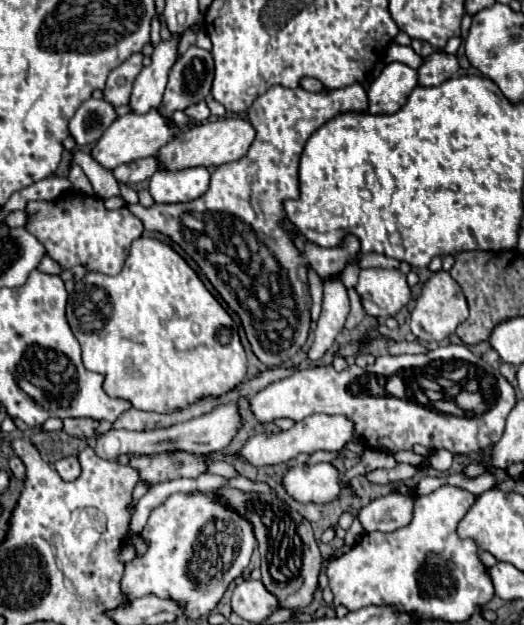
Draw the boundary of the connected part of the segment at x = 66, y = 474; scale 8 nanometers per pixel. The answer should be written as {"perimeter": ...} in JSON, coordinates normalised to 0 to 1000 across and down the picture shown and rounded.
{"perimeter":[[[143,730],[116,733],[116,736],[109,736],[101,746],[105,746],[109,758],[113,758],[120,768],[128,768],[128,771],[139,771],[139,768],[155,758],[155,746],[151,746],[151,736],[147,736]]]}

